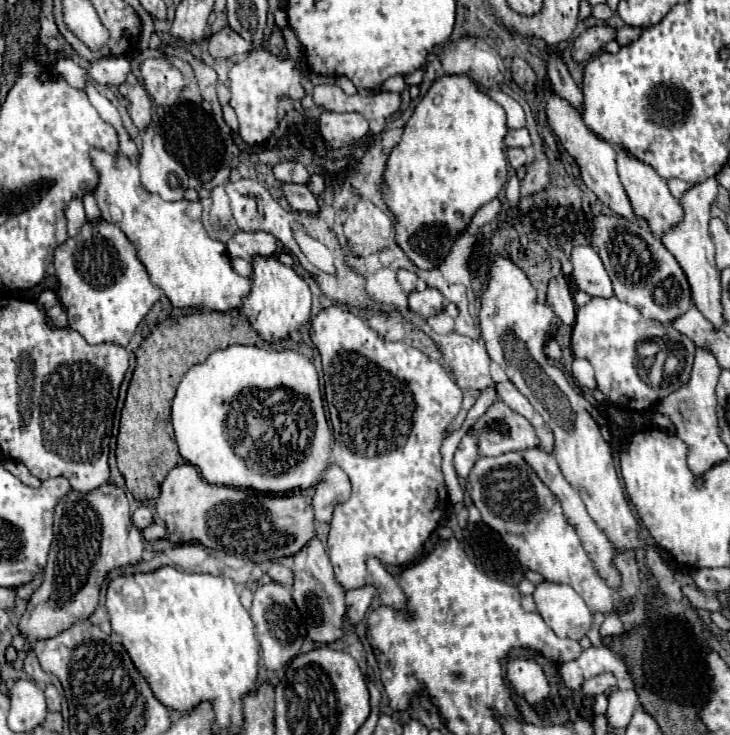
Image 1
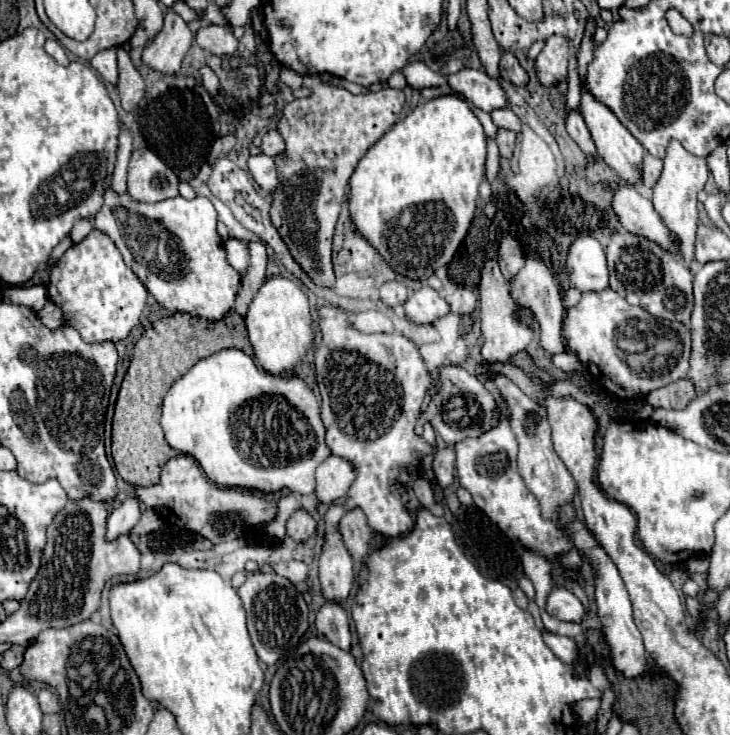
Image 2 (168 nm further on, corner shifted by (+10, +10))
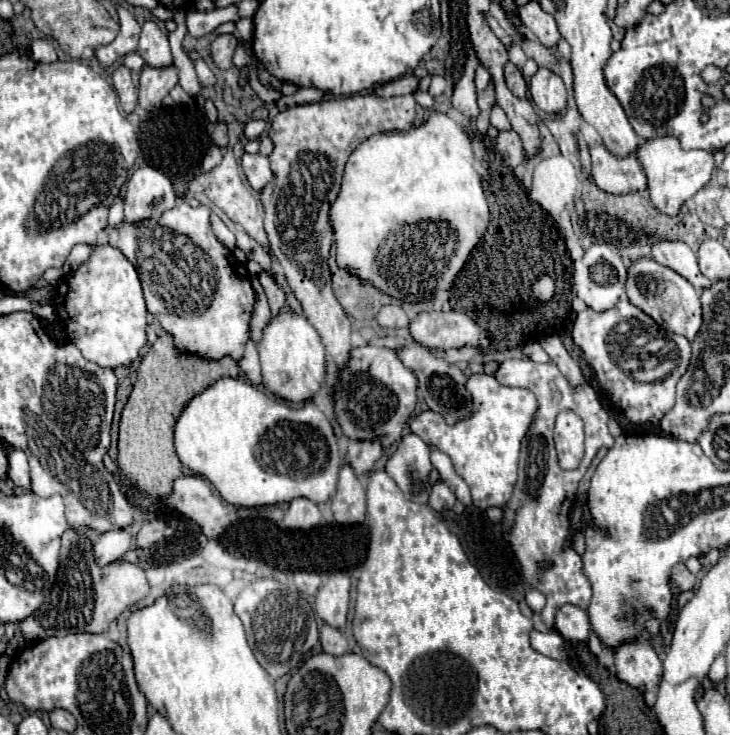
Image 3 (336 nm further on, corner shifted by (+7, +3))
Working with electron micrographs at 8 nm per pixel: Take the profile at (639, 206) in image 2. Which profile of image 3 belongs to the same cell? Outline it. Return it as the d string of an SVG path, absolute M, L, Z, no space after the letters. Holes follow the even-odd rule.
M655 240L651 246L651 254L653 258L679 272L683 278L687 278L697 290L707 288L711 282L699 272L699 264L697 264L697 256L695 252L681 240Z

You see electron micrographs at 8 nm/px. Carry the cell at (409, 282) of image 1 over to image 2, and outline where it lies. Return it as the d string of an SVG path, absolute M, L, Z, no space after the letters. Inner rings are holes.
M392 281L392 283L386 283L380 287L380 301L388 307L398 307L398 305L404 305L406 301L406 287L398 281Z

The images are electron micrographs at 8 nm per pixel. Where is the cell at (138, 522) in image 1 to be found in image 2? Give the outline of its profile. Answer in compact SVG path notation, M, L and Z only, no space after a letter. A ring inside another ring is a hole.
M128 497L120 507L112 509L106 523L106 541L112 541L120 535L128 535L140 519L140 503L134 497Z

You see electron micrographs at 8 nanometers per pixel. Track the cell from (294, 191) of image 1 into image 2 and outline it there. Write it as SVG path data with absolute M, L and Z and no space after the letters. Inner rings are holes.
M250 155L248 157L248 169L250 169L250 175L254 177L254 181L264 191L276 189L278 177L276 177L276 167L274 167L272 157L268 157L268 155Z

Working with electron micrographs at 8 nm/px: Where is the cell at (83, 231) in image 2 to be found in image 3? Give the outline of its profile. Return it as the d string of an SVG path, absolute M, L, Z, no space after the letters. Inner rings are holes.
M77 244L77 246L71 250L71 254L69 254L67 262L63 264L65 274L69 274L69 272L77 270L77 266L79 266L79 264L83 264L83 262L89 258L89 252L91 252L91 246L89 246L89 244Z

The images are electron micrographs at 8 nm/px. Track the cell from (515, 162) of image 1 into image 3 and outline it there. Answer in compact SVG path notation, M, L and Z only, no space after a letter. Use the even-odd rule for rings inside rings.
M509 130L509 132L499 132L497 136L497 150L501 152L503 160L509 166L519 166L523 162L523 144L521 138L517 136L517 132Z

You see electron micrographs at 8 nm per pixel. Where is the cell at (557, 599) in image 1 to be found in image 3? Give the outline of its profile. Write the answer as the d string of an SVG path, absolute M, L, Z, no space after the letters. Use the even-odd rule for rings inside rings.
M563 604L555 614L555 630L571 642L585 642L589 636L589 616L575 604Z

